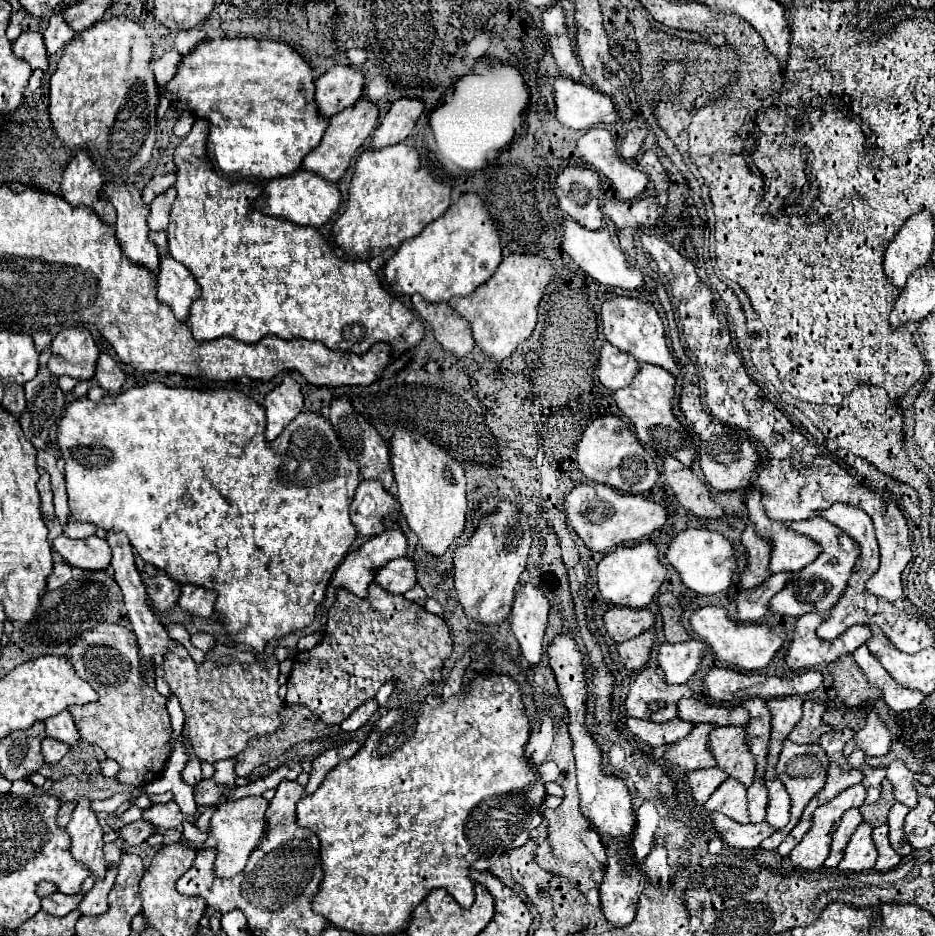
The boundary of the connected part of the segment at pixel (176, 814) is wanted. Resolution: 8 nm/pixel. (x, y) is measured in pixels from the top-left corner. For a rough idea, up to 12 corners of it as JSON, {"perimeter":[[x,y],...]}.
{"perimeter":[[154,804],[144,818],[160,830],[182,822],[196,824],[198,812],[182,814],[178,804]]}

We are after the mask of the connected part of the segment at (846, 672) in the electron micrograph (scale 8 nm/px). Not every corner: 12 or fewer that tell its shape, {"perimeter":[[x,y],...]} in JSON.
{"perimeter":[[852,654],[826,668],[832,688],[846,706],[882,698],[866,682]]}

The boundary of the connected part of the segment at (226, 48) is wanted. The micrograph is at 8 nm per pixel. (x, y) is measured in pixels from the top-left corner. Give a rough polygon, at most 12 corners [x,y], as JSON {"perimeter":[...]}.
{"perimeter":[[204,40],[168,90],[228,178],[302,168],[328,120],[284,42]]}

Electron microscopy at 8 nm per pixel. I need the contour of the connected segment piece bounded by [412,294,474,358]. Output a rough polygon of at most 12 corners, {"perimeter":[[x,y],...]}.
{"perimeter":[[414,294],[412,306],[444,350],[464,358],[474,338],[446,302]]}

